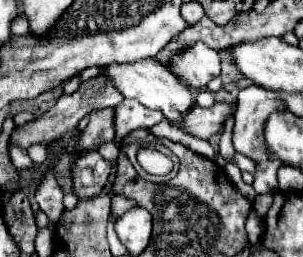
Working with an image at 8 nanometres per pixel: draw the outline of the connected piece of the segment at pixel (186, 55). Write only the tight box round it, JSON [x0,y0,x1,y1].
[166,41,220,89]

